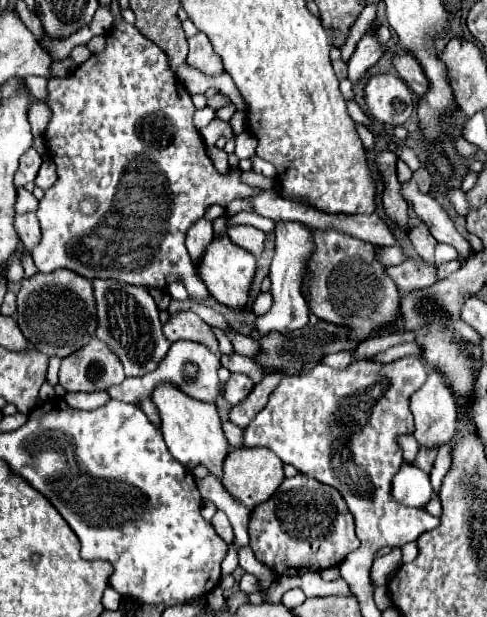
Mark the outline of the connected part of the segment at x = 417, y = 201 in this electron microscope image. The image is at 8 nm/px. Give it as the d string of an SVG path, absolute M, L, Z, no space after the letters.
M409 179L409 181L401 183L401 193L407 199L407 203L413 205L415 215L429 227L431 235L437 241L453 245L459 251L461 257L465 257L469 253L471 245L457 233L457 229L453 227L453 223L451 223L449 215L445 213L445 209L433 197L421 193L415 179Z

